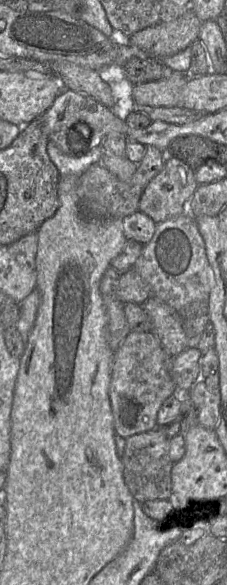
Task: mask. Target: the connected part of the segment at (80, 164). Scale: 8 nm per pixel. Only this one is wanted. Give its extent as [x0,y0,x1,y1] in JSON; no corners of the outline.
[46,140,103,176]

